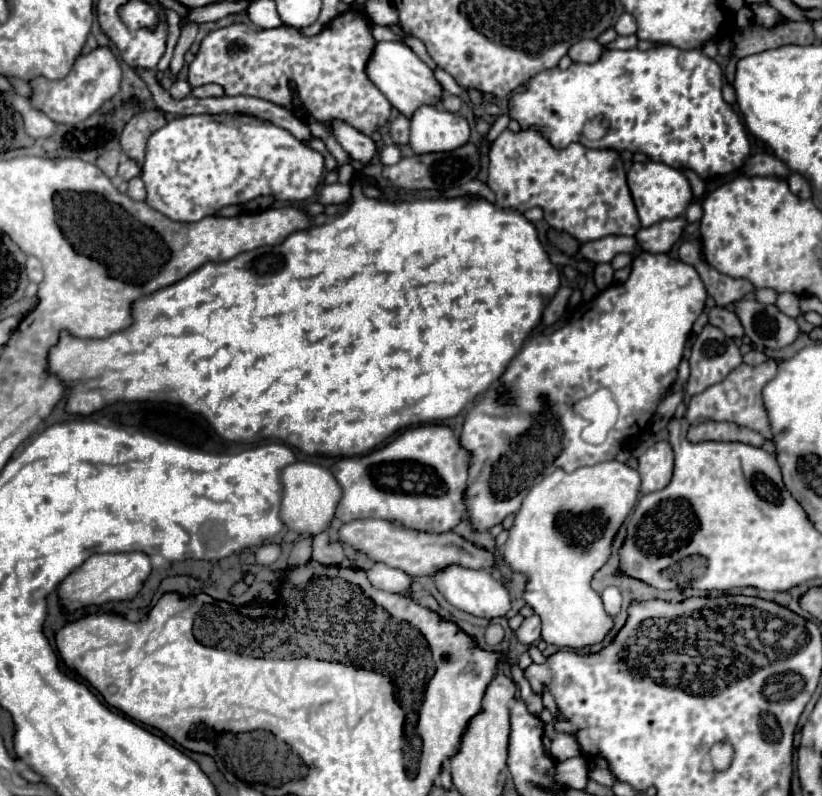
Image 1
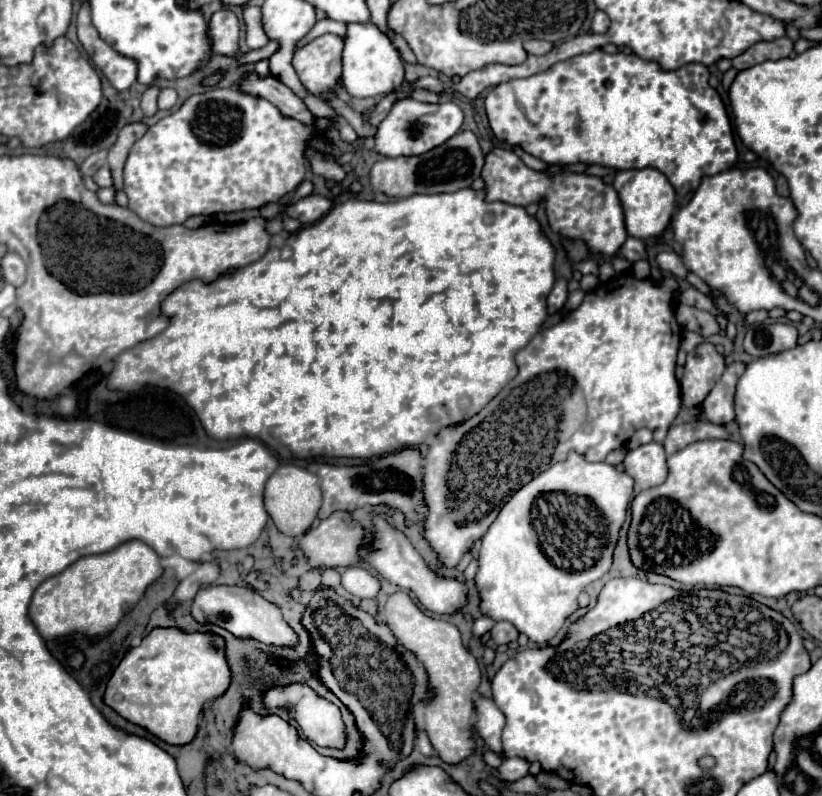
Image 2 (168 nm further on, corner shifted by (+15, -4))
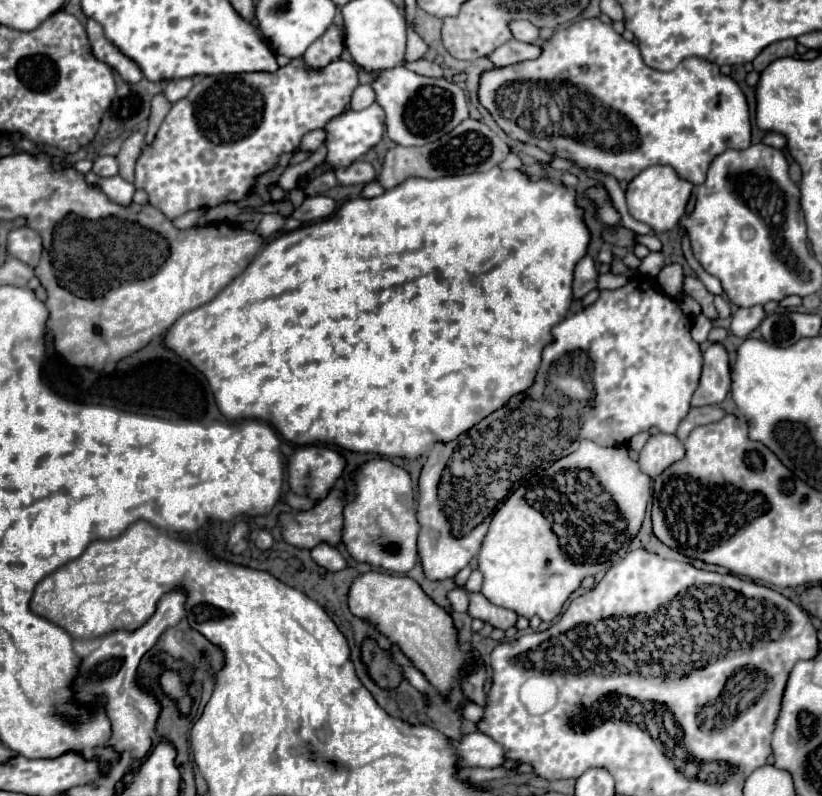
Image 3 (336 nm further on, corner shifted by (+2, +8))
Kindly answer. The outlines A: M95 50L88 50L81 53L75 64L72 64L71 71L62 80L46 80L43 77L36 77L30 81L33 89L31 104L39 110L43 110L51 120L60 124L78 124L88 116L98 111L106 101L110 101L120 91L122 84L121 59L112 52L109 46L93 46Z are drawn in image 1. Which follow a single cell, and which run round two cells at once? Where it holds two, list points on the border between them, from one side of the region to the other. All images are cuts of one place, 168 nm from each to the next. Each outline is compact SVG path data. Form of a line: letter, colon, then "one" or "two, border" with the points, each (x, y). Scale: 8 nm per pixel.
A: one

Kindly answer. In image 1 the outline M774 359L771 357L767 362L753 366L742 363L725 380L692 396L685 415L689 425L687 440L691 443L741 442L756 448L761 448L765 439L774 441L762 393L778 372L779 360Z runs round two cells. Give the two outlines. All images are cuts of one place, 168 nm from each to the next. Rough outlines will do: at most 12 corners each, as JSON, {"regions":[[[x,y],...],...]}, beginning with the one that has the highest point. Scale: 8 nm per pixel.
{"regions":[[[779,360],[742,363],[692,396],[688,425],[731,422],[774,441],[762,393]],[[725,421],[689,426],[691,443],[741,442],[761,448],[765,437]]]}

